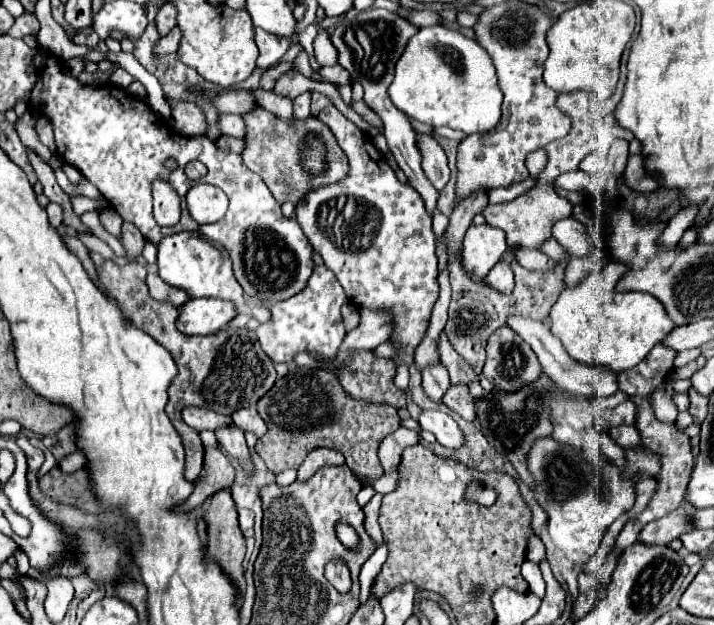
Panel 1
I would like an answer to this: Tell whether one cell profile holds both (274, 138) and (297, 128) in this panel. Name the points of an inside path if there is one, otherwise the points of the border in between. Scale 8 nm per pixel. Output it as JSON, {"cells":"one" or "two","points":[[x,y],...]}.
{"cells":"one","points":[[287,139]]}

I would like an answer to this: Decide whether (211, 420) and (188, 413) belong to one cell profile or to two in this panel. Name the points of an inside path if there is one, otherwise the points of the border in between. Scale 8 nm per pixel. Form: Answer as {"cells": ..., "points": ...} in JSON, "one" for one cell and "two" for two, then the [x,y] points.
{"cells":"one","points":[[198,422]]}

